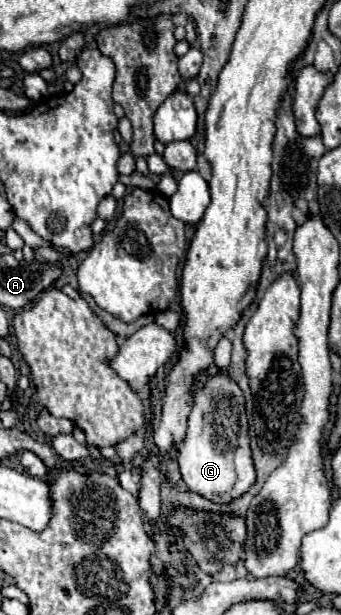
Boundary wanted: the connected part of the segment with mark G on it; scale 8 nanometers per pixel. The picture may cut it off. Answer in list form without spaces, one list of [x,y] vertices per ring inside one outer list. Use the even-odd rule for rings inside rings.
[[[214,374],[192,394],[186,436],[176,444],[178,466],[186,486],[208,500],[230,502],[242,496],[256,480],[250,450],[250,424],[246,418],[244,392],[228,374]]]

